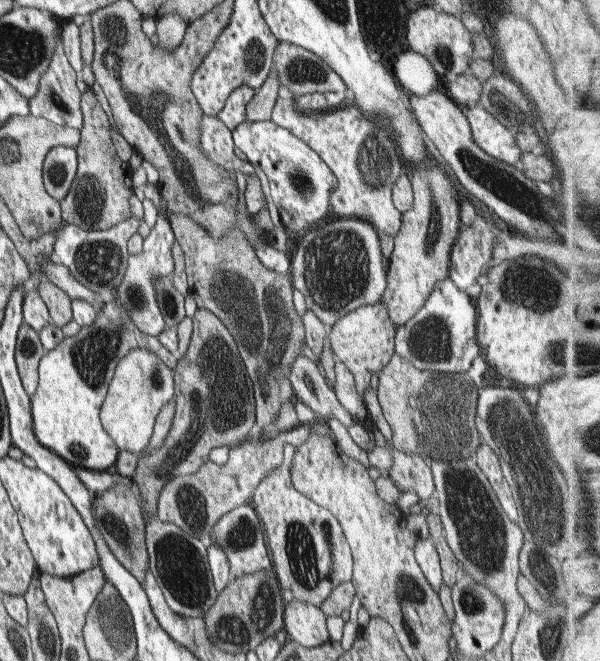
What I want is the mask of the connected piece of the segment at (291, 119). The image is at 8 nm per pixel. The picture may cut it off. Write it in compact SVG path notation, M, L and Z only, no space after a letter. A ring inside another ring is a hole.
M281 86L270 119L274 124L283 126L300 140L306 142L336 175L338 186L329 194L329 208L331 208L334 217L346 216L364 219L375 226L378 234L384 233L395 237L402 223L401 212L394 206L392 200L392 187L396 179L405 172L405 167L393 132L379 116L378 119L374 117L369 119L352 104L347 103L341 109L328 110L328 112L307 113L296 110L295 99L290 87Z

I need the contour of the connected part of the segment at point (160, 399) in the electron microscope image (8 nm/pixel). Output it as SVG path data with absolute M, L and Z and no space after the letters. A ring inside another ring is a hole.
M138 348L130 350L127 356L121 358L116 366L112 381L107 389L107 395L100 411L100 420L119 451L126 450L139 456L149 446L153 436L153 428L165 404L175 398L173 370L164 366L162 359L150 350Z

